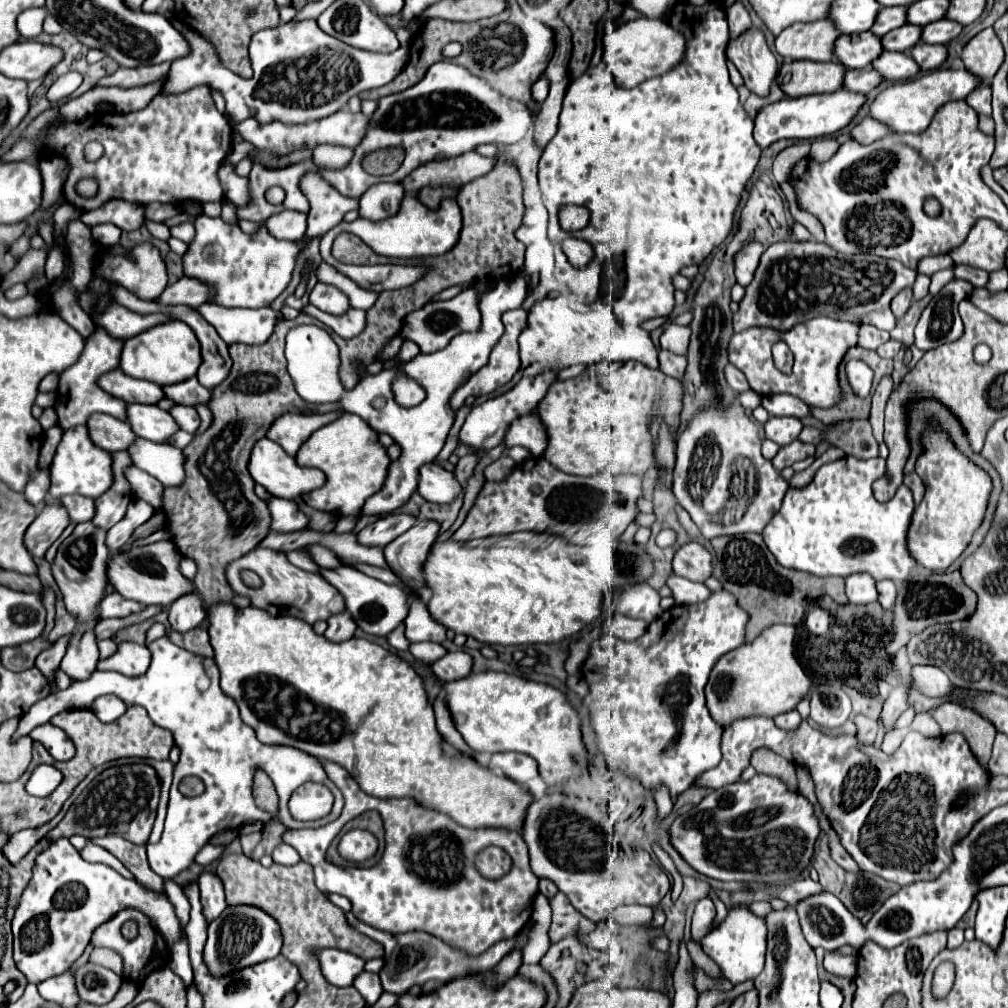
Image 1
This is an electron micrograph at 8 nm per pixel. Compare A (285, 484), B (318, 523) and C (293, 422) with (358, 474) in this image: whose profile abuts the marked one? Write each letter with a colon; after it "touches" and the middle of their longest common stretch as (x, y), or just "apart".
A: touches (312, 467)
B: touches (323, 511)
C: touches (317, 429)

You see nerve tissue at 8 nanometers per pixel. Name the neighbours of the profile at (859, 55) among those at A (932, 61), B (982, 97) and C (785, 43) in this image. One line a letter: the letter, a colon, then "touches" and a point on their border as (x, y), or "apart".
A: apart
B: apart
C: touches (834, 46)

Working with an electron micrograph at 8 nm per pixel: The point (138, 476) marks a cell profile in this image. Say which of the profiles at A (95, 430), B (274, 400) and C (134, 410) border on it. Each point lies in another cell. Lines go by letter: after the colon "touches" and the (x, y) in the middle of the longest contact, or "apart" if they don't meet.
A: apart
B: touches (162, 499)
C: apart

